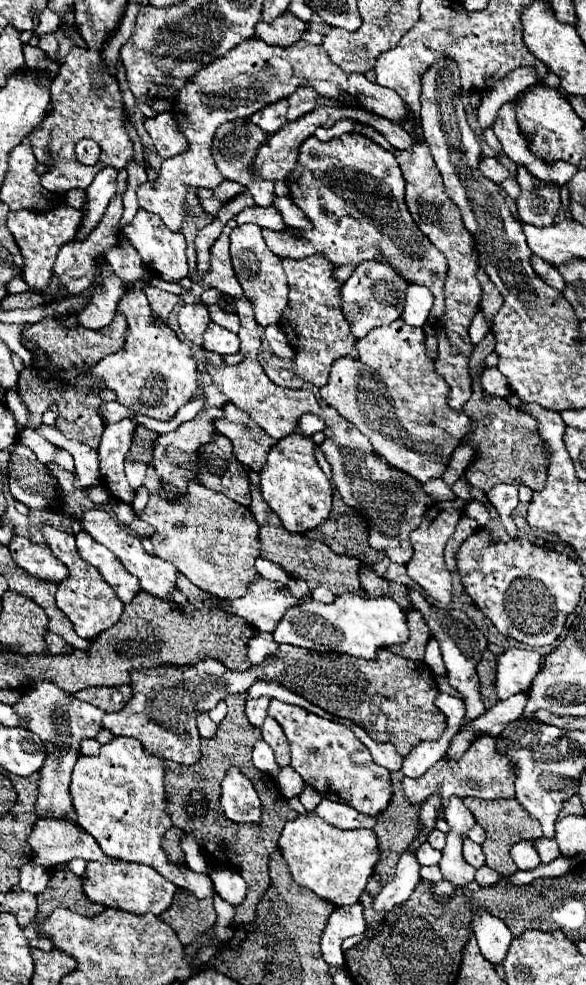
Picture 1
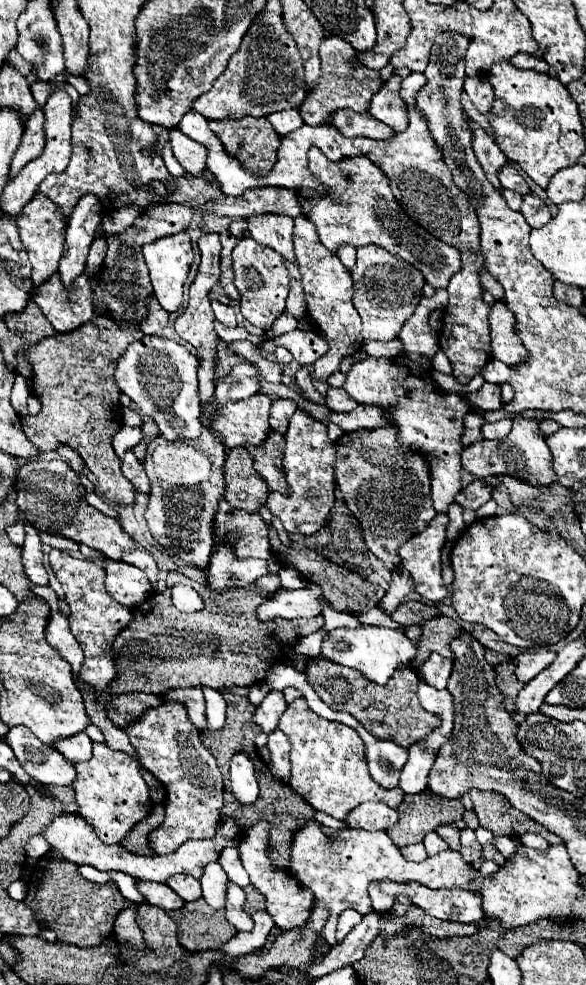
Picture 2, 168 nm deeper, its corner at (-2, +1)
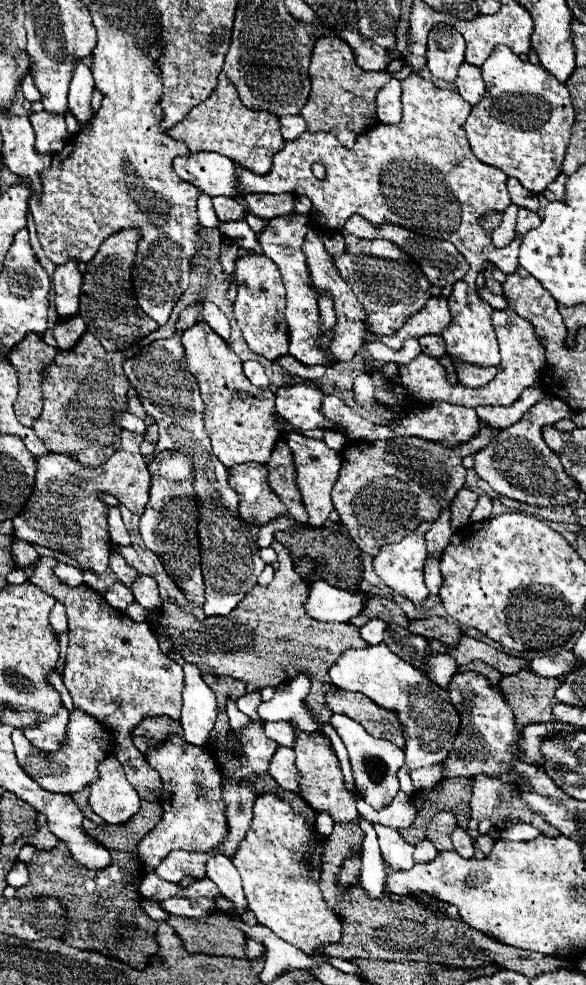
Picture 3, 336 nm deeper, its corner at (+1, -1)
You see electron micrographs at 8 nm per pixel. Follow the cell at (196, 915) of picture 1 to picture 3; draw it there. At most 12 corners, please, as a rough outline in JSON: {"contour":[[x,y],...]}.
{"contour":[[221,910],[167,922],[191,954],[245,958],[247,936]]}

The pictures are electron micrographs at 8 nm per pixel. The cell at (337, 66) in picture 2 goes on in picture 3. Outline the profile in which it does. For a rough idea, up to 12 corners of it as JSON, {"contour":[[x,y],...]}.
{"contour":[[339,36],[319,38],[301,110],[309,132],[353,148],[377,126],[392,75],[357,68]]}

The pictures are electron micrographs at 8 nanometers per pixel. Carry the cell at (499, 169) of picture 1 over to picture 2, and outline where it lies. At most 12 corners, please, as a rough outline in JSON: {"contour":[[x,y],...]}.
{"contour":[[514,166],[500,168],[502,188],[526,194],[530,188]]}

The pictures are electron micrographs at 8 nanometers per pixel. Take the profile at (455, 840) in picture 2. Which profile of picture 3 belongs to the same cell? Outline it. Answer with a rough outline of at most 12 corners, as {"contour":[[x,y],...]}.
{"contour":[[437,812],[427,826],[427,840],[441,852],[453,850],[453,812]]}

